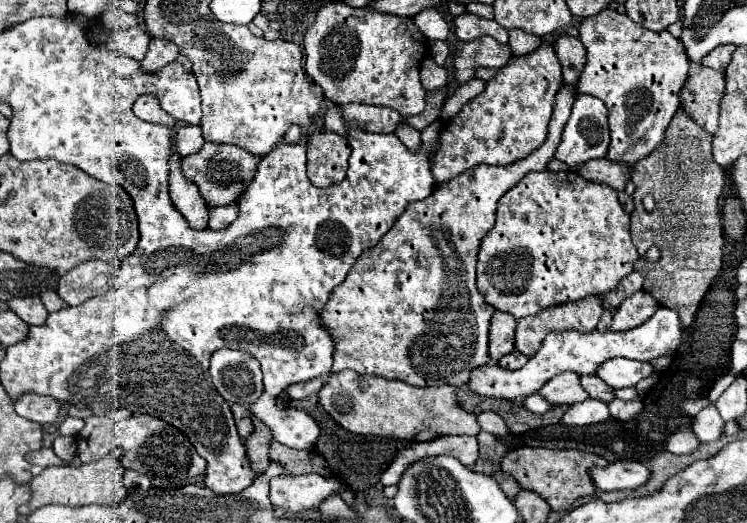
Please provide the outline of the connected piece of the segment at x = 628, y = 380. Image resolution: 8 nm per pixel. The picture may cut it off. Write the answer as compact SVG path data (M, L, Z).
M614 358L604 362L598 368L598 376L606 380L612 388L628 388L636 386L638 380L644 380L646 376L656 376L658 370L652 364L642 364L638 360L628 360L628 358Z

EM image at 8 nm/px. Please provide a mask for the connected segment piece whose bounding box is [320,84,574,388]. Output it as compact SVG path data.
M564 84L560 86L558 94L556 94L556 106L554 106L554 116L548 124L548 138L546 142L538 148L538 152L532 152L526 160L518 160L510 166L476 166L474 170L468 170L464 174L460 174L458 178L440 184L434 188L434 192L420 202L414 202L406 208L406 212L394 222L394 226L384 234L384 238L374 246L368 248L366 252L362 252L362 256L356 260L356 264L350 268L346 280L334 288L334 292L330 294L328 304L322 310L322 326L330 332L330 338L334 340L334 364L332 364L332 372L342 372L342 370L354 370L358 374L368 374L368 376L380 376L386 380L402 380L410 386L418 386L418 388L430 388L430 386L454 386L454 388L464 388L470 382L470 372L474 372L474 368L480 368L480 364L488 364L488 324L492 318L494 308L490 308L490 304L484 302L482 294L476 290L476 254L480 248L482 238L490 232L490 228L494 228L494 220L496 220L496 204L498 200L504 196L506 190L510 190L514 184L518 184L518 180L522 180L522 176L526 176L526 172L538 172L538 170L546 170L546 164L554 158L554 152L560 142L561 133L564 130L564 122L570 118L570 108L574 102L574 90L566 88Z

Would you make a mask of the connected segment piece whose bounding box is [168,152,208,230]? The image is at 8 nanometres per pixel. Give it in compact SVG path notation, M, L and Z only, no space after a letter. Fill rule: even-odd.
M172 152L168 164L170 164L168 182L172 204L186 218L192 230L204 230L208 226L208 208L198 192L198 186L192 180L186 180L186 176L182 176L180 156L176 152Z

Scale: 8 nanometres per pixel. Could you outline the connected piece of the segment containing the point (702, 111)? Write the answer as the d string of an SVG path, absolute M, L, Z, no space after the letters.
M702 68L702 72L696 72L688 76L682 92L680 92L680 102L684 110L710 134L716 132L718 128L718 104L724 94L724 72L714 72L712 68Z

